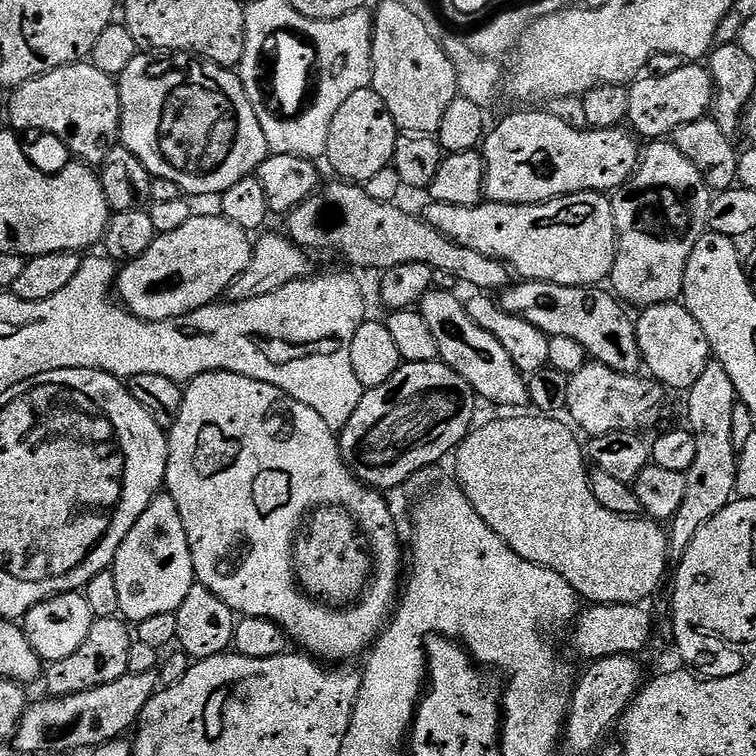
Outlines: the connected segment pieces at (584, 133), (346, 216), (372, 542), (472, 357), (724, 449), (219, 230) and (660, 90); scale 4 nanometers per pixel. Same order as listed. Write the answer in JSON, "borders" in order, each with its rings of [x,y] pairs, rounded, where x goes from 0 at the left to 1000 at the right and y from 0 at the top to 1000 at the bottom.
{"borders":[[[[688,146],[693,148],[683,148],[679,153],[672,153],[661,165],[652,168],[649,173],[640,181],[638,192],[638,205],[640,209],[640,259],[653,270],[721,270],[724,265],[737,265],[739,259],[753,259],[754,257],[765,257],[766,254],[798,254],[800,257],[813,255],[815,250],[827,243],[841,225],[843,217],[847,216],[849,205],[848,192],[844,189],[843,181],[837,179],[829,168],[803,169],[802,172],[791,172],[790,169],[761,169],[749,161],[743,161],[743,156],[738,156],[729,147],[725,148],[704,148],[709,146]]],[[[430,242],[409,265],[399,267],[399,272],[394,272],[388,280],[381,282],[378,311],[394,327],[411,331],[414,335],[417,335],[415,332],[440,333],[442,337],[451,339],[458,348],[467,349],[471,354],[512,357],[521,352],[553,347],[569,352],[571,356],[585,357],[589,362],[601,362],[601,368],[610,377],[620,376],[624,384],[634,384],[640,389],[651,389],[657,384],[673,380],[675,356],[663,344],[643,341],[643,336],[632,336],[632,331],[616,331],[616,325],[606,325],[598,317],[587,313],[579,304],[574,304],[574,299],[569,299],[565,290],[556,287],[554,291],[553,287],[533,280],[524,270],[495,267],[495,262],[489,262],[489,257],[484,257],[484,251],[475,242],[443,242]]],[[[274,492],[247,504],[241,548],[235,548],[235,558],[230,558],[221,578],[220,651],[230,659],[235,680],[241,680],[241,696],[246,696],[246,712],[251,717],[251,733],[262,771],[272,775],[272,780],[288,786],[288,791],[294,791],[294,796],[299,796],[299,802],[304,802],[304,807],[319,816],[340,815],[361,820],[373,828],[388,853],[396,854],[406,866],[425,876],[466,876],[475,862],[485,864],[515,824],[526,799],[526,784],[532,778],[529,709],[524,705],[519,672],[508,663],[509,652],[488,646],[460,620],[442,567],[431,563],[431,558],[426,558],[426,552],[410,542],[410,537],[399,537],[399,532],[368,516],[368,511],[357,511],[352,505],[341,505],[308,492]]],[[[566,386],[556,396],[553,410],[558,421],[569,430],[574,448],[579,451],[582,476],[601,488],[630,519],[636,530],[647,529],[667,542],[688,542],[692,534],[700,533],[698,504],[692,492],[687,492],[675,479],[675,468],[653,447],[653,442],[643,442],[632,426],[623,423],[616,411],[612,396],[607,397],[603,386]]],[[[939,479],[934,489],[929,489],[929,500],[918,505],[915,513],[909,515],[910,524],[910,557],[909,565],[921,575],[923,585],[923,602],[918,606],[918,616],[907,626],[907,659],[902,659],[902,669],[897,669],[897,680],[886,689],[884,705],[884,733],[890,742],[899,742],[907,733],[913,717],[918,717],[918,706],[950,680],[960,668],[967,667],[974,656],[974,610],[976,595],[971,590],[971,542],[976,533],[976,525],[971,516],[971,505],[966,503],[966,495],[950,479]]],[[[257,283],[251,294],[235,299],[235,304],[210,308],[198,331],[188,336],[188,341],[177,341],[157,356],[151,377],[152,385],[159,385],[157,401],[171,413],[176,413],[184,423],[224,423],[251,415],[274,402],[290,398],[300,388],[320,362],[320,357],[331,352],[333,325],[329,308],[310,299],[310,294],[304,294],[298,286]]],[[[910,82],[899,89],[905,90],[894,90],[880,101],[853,99],[831,116],[833,146],[829,163],[843,181],[878,183],[897,167],[933,157],[938,152],[944,138],[942,99],[935,89],[921,82]]]]}

